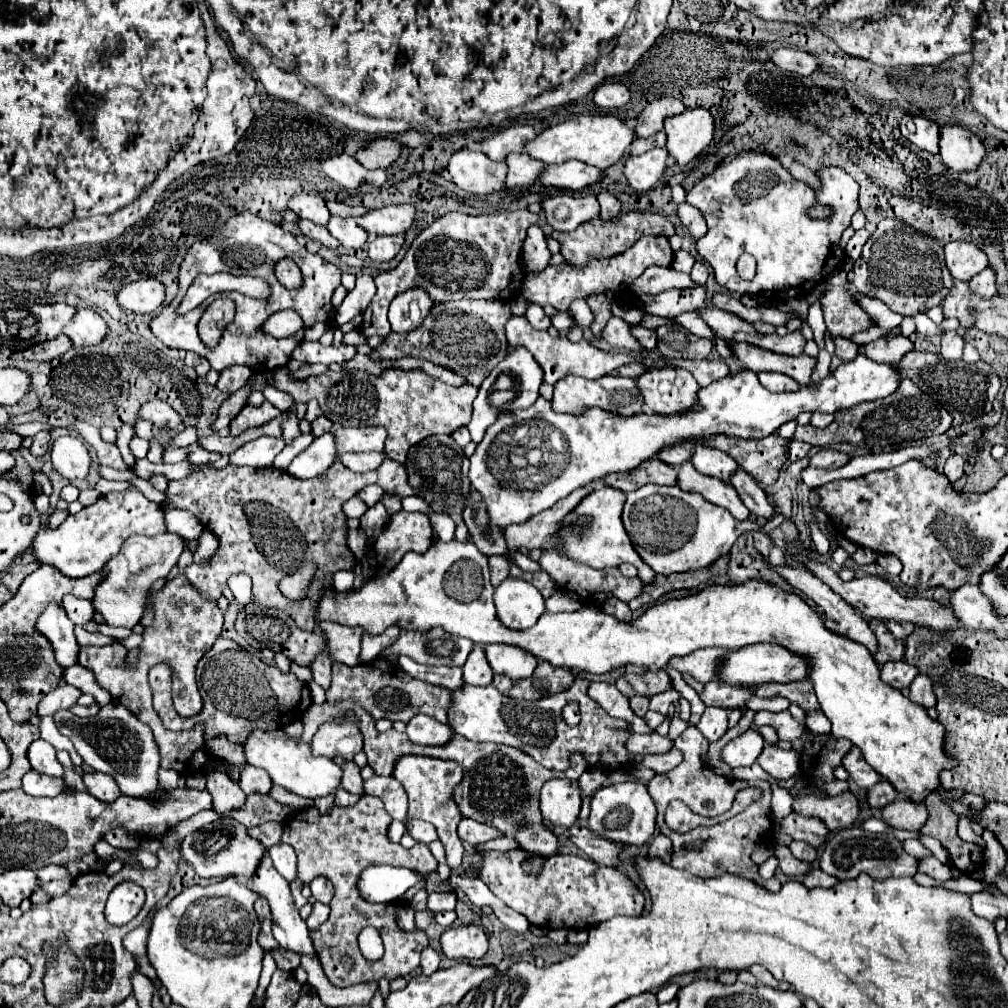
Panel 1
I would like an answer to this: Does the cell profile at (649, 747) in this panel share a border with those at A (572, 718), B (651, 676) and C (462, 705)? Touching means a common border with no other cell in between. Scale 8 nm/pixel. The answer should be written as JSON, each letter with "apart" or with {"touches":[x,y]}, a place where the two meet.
{"A":"apart","B":"apart","C":{"touches":[625,746]}}

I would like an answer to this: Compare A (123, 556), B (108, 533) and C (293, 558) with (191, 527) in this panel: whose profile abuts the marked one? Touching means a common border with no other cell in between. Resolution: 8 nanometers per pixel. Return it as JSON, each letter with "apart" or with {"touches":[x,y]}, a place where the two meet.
{"A":{"touches":[177,533]},"B":{"touches":[163,519]},"C":{"touches":[187,511]}}

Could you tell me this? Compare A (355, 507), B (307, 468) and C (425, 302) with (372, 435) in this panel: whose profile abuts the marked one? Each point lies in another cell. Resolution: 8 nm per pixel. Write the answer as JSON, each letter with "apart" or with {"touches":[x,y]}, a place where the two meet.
{"A":"apart","B":{"touches":[335,442]},"C":"apart"}

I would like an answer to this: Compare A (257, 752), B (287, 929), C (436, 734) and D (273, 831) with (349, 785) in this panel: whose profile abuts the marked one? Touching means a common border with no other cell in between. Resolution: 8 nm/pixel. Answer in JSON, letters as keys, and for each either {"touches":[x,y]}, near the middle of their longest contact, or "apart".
{"A":{"touches":[341,771]},"B":"apart","C":"apart","D":"apart"}

